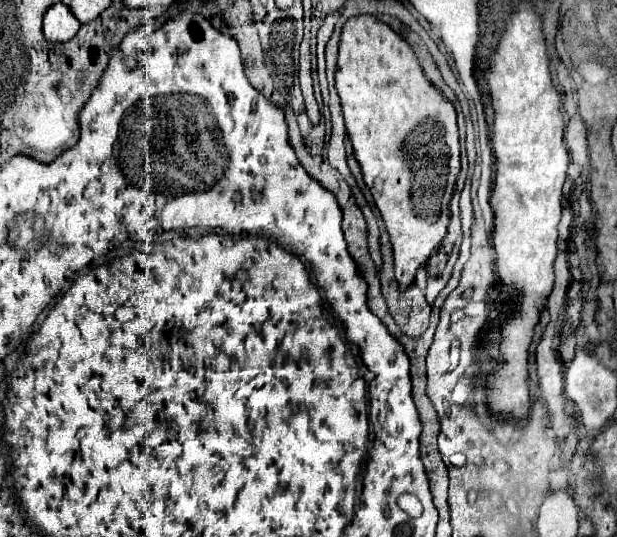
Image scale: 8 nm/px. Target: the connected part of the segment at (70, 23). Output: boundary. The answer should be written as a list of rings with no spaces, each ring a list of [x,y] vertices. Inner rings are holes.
[[[55,3],[49,7],[43,19],[45,39],[51,43],[63,43],[77,35],[81,23],[71,15],[71,11],[63,3]]]

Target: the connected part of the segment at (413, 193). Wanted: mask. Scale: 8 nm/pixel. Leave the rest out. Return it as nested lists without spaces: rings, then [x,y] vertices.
[[[355,15],[345,23],[339,41],[335,87],[355,157],[391,237],[395,277],[405,289],[413,283],[417,267],[435,253],[449,225],[449,201],[459,177],[459,133],[455,107],[423,75],[409,43],[373,15]]]

